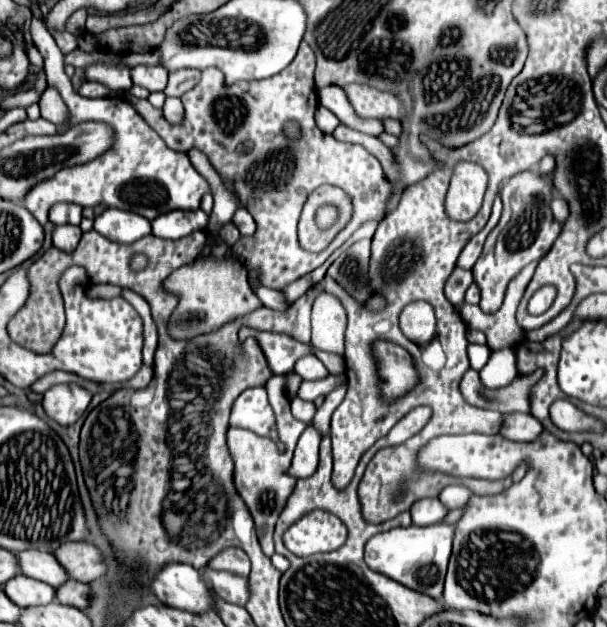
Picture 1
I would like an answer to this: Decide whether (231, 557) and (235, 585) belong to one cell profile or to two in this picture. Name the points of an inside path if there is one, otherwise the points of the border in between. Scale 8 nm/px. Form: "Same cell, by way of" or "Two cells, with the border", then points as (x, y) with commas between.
Two cells, with the border (207, 567), (211, 568), (212, 570), (229, 572), (236, 576), (248, 577)

